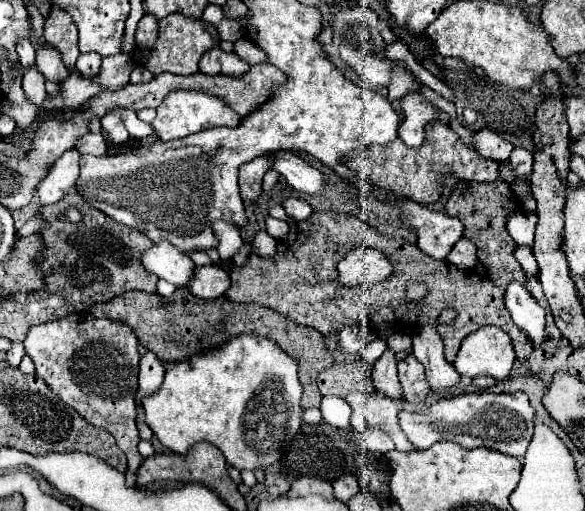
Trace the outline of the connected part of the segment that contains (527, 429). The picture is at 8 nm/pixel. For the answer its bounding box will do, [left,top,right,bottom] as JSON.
[399,393,535,459]

